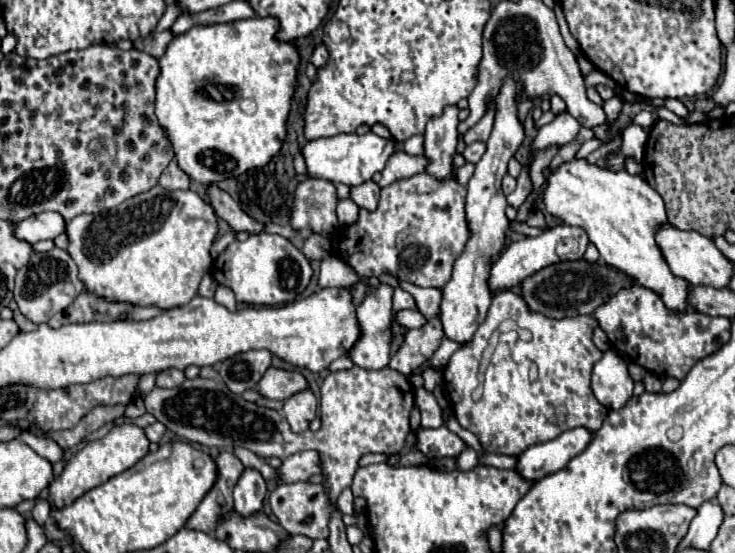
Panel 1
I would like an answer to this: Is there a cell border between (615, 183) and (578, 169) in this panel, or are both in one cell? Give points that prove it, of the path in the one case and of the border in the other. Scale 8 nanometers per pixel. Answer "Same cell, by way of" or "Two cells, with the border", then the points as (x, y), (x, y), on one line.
Same cell, by way of (597, 176)

